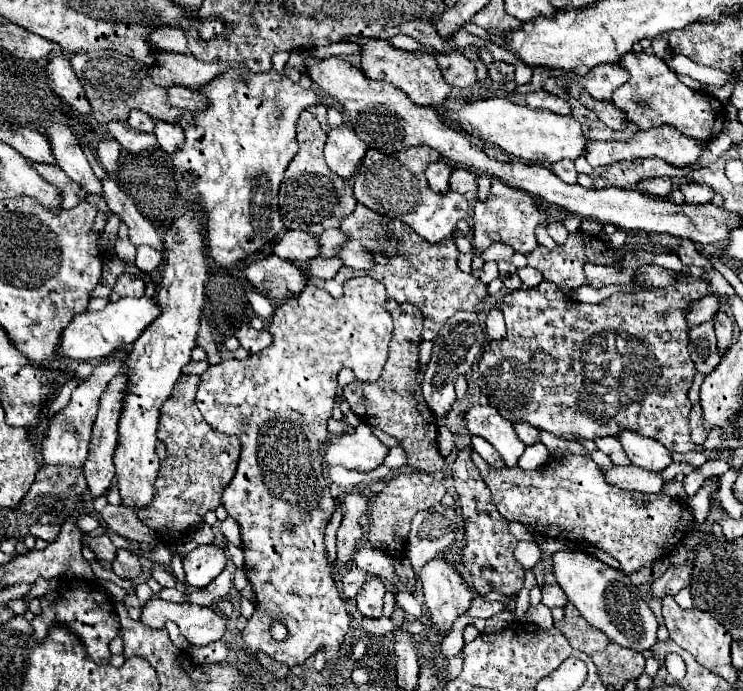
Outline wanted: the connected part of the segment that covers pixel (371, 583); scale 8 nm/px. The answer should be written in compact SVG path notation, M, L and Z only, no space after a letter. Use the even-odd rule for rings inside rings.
M372 578L364 584L364 588L360 588L358 596L356 596L356 606L358 612L366 618L378 618L382 616L382 602L384 602L384 594L386 588L382 584L380 578Z

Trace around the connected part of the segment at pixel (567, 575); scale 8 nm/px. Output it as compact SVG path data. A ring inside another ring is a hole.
M556 552L552 560L558 586L564 590L568 600L576 606L576 610L590 626L598 628L608 636L608 640L624 648L632 648L638 652L652 648L652 644L656 642L658 628L656 616L652 614L648 604L642 600L638 588L630 582L626 574L582 552Z

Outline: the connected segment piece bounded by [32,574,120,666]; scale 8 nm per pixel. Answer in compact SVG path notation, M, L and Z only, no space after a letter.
M64 574L58 580L60 580L58 588L50 590L46 596L40 598L42 610L32 620L32 630L34 630L32 636L34 636L34 640L42 642L50 628L64 626L66 630L70 630L84 644L84 648L88 650L88 656L96 664L100 664L100 666L108 664L110 662L108 644L118 636L118 630L120 630L120 622L116 618L112 598L108 596L108 592L96 580L74 578L72 574Z

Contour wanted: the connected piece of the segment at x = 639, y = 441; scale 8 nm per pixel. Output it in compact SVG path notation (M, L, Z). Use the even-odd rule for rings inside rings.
M622 432L620 442L634 466L640 466L650 472L662 472L672 464L670 452L652 438L636 436L634 432Z

